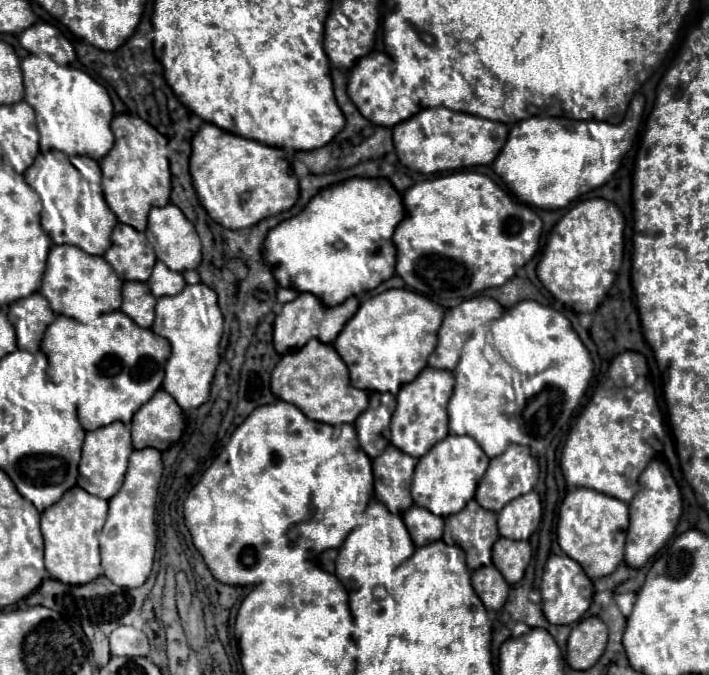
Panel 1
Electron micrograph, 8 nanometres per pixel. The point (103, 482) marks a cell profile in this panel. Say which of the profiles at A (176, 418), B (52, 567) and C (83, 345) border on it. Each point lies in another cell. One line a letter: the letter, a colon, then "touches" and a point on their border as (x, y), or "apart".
A: touches (130, 437)
B: touches (91, 493)
C: touches (111, 423)

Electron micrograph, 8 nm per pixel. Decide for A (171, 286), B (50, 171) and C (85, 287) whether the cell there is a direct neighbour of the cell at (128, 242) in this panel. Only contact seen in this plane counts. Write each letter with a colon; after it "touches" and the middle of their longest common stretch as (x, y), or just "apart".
A: touches (152, 270)
B: touches (110, 239)
C: touches (112, 268)

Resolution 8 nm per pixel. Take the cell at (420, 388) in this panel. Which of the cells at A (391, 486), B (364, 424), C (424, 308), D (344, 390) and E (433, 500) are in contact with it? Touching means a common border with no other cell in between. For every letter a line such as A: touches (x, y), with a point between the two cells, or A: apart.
A: touches (403, 451)
B: touches (390, 419)
C: touches (410, 381)
D: apart
E: touches (432, 446)

